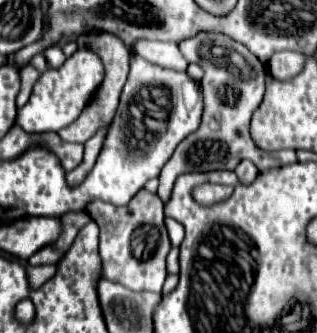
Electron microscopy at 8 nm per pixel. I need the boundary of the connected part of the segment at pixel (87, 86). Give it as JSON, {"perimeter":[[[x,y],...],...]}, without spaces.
{"perimeter":[[[89,50],[75,52],[71,58],[65,60],[61,68],[45,70],[39,76],[37,84],[33,86],[29,102],[17,112],[17,122],[21,122],[21,126],[27,132],[45,132],[45,130],[57,132],[69,126],[73,120],[77,120],[77,116],[85,108],[93,91],[99,86],[101,78],[103,78],[103,64],[99,56],[95,56]]]}

